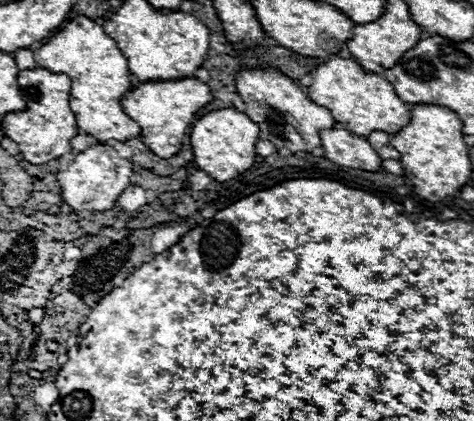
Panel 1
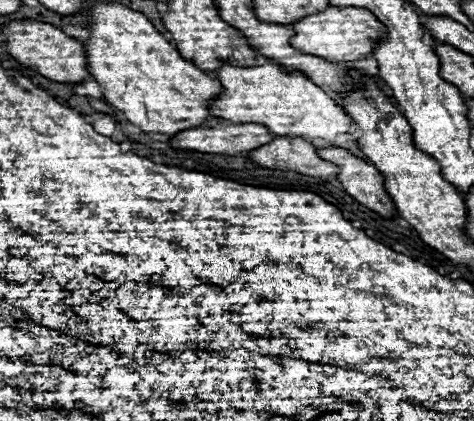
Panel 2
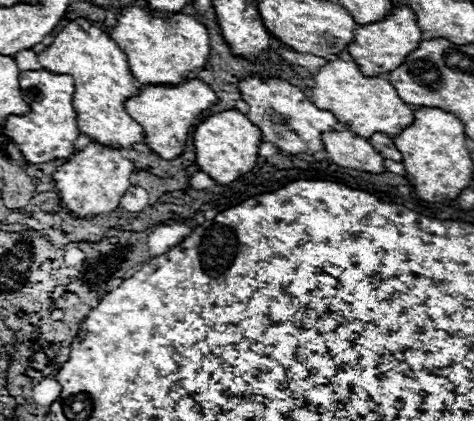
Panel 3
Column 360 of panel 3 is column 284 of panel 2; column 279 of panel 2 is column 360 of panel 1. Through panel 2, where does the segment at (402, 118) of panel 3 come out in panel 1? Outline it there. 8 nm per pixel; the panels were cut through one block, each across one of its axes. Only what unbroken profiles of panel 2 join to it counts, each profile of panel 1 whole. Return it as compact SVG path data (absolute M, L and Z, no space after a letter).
M330 58L324 64L318 64L310 72L312 84L306 88L306 94L312 102L330 108L336 126L352 134L366 136L372 130L382 130L396 134L410 120L408 106L396 96L392 84L378 74L364 72L354 58Z

